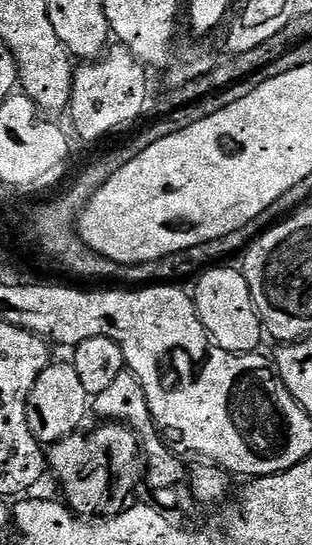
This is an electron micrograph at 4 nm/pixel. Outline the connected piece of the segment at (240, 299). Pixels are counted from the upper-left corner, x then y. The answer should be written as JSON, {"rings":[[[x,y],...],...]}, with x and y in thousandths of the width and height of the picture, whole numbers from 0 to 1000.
{"rings":[[[699,484],[683,492],[663,494],[647,512],[631,512],[635,527],[622,532],[615,558],[635,569],[641,587],[654,594],[660,607],[673,611],[673,626],[689,635],[718,639],[734,650],[811,650],[830,640],[827,635],[846,622],[846,600],[840,585],[827,582],[827,567],[814,561],[808,536],[795,528],[795,514],[772,494],[737,490],[737,484]]]}

